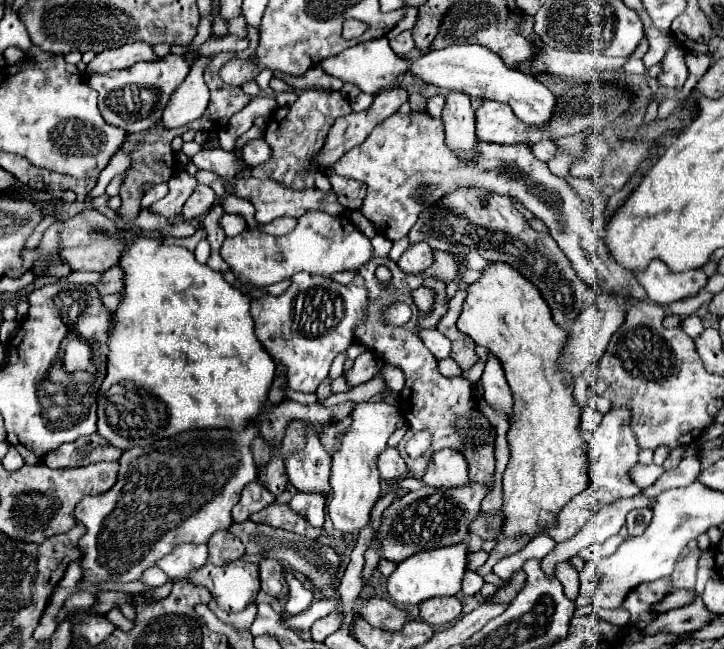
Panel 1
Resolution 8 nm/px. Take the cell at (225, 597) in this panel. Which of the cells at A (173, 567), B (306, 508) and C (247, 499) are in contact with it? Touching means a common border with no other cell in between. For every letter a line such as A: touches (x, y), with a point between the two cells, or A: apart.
A: touches (194, 569)
B: apart
C: apart

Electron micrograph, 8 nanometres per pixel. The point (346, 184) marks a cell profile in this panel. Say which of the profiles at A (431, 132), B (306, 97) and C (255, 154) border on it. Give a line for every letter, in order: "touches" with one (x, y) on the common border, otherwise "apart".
A: touches (355, 179)
B: touches (329, 180)
C: apart

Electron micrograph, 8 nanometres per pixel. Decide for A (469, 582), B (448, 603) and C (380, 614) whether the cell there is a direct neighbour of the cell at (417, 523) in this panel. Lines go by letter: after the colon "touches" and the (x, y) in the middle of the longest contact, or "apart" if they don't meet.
A: apart
B: apart
C: apart

